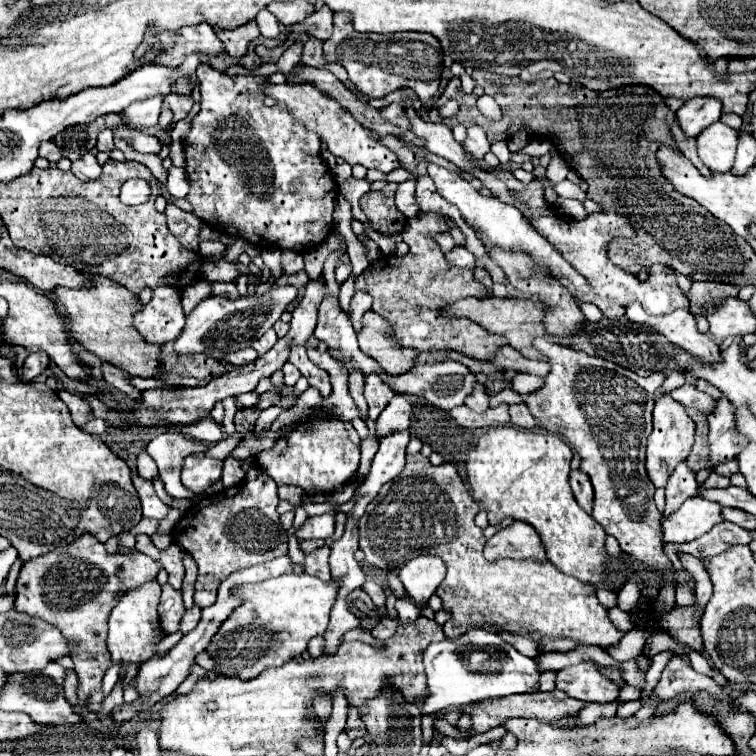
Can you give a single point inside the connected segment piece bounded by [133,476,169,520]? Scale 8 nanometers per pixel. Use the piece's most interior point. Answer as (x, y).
(153, 508)

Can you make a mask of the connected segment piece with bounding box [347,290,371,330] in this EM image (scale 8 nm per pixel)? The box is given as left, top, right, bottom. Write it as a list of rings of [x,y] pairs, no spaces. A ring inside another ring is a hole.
[[[355,290],[353,298],[351,298],[351,310],[349,310],[349,314],[347,314],[349,320],[353,322],[355,330],[361,328],[361,316],[363,316],[363,312],[369,310],[369,308],[371,308],[371,296],[365,294],[363,290]]]

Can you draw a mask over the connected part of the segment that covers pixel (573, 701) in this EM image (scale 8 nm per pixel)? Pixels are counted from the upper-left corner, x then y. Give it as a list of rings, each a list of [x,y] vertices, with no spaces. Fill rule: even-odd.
[[[555,688],[553,692],[513,694],[513,696],[505,696],[505,698],[485,700],[477,706],[461,706],[461,712],[471,714],[471,718],[473,718],[471,730],[481,734],[481,732],[487,732],[495,726],[501,726],[505,718],[533,718],[533,720],[541,720],[541,722],[551,722],[551,720],[561,720],[565,716],[575,716],[583,706],[585,706],[585,702],[581,702],[577,698],[571,698],[571,696],[565,696],[565,692]]]

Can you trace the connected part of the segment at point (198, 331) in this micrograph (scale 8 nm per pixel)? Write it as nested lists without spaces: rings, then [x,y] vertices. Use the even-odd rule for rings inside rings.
[[[281,286],[273,288],[263,296],[251,294],[247,298],[229,300],[223,296],[209,296],[201,300],[187,316],[185,326],[179,334],[179,338],[173,344],[173,350],[177,356],[187,354],[205,354],[215,360],[223,360],[227,354],[233,354],[237,350],[249,348],[257,336],[265,334],[281,316],[281,312],[295,300],[297,288],[295,286]]]

